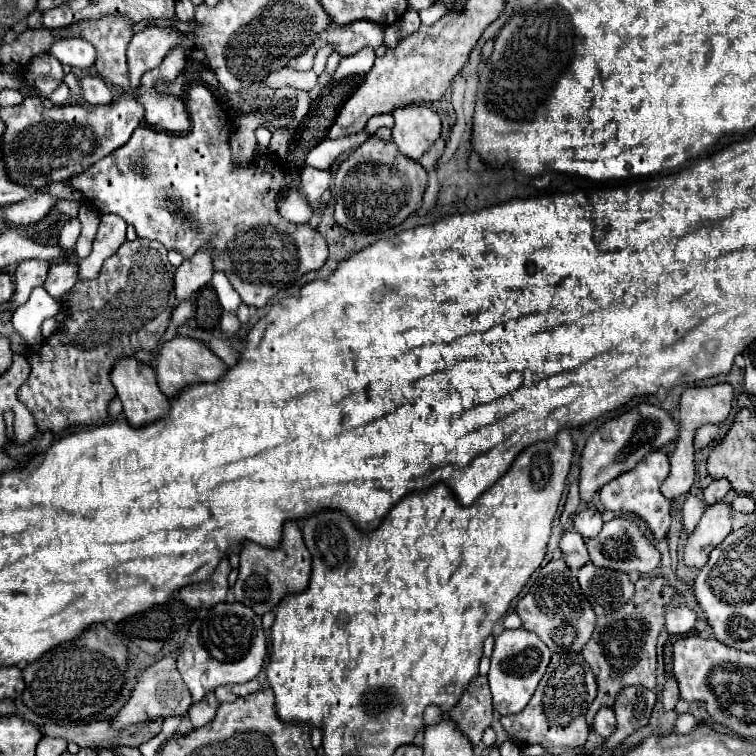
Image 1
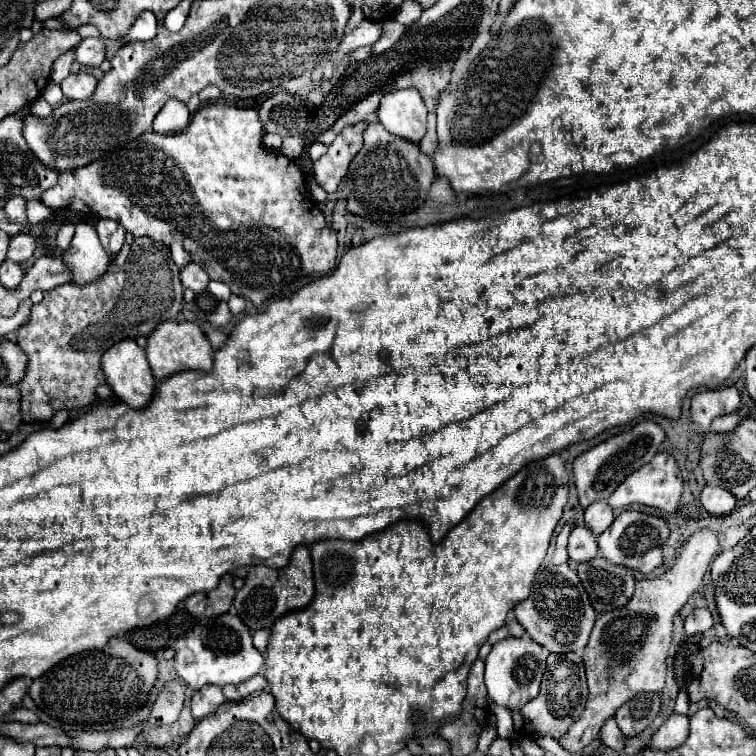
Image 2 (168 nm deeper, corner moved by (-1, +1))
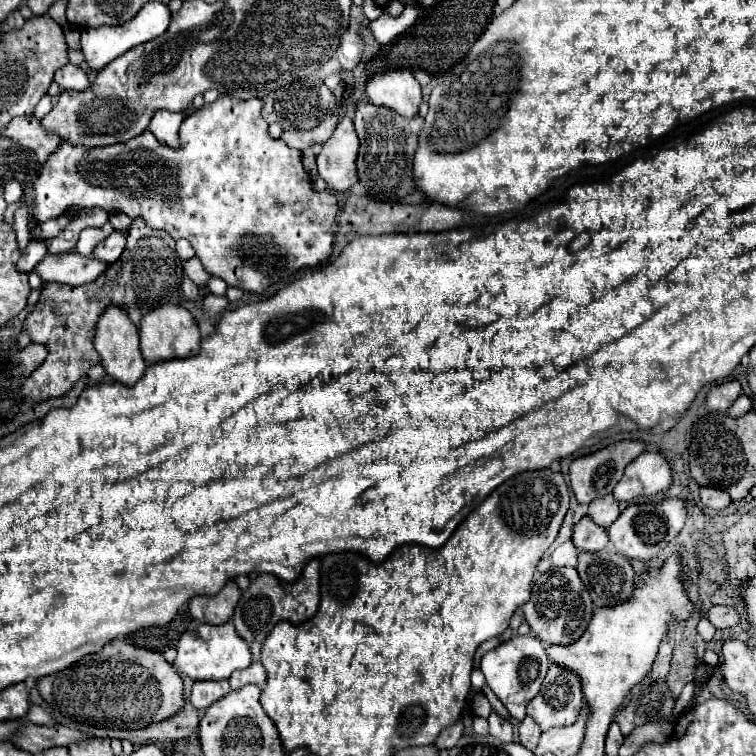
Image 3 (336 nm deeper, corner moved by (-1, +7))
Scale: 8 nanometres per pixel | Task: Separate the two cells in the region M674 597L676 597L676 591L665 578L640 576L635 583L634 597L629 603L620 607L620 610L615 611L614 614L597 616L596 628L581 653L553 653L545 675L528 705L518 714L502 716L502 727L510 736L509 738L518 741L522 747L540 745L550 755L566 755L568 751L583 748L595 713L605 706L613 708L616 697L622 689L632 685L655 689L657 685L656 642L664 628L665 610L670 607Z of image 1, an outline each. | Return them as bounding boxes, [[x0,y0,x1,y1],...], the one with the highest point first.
[[581,576,676,726],[502,653,597,755]]

